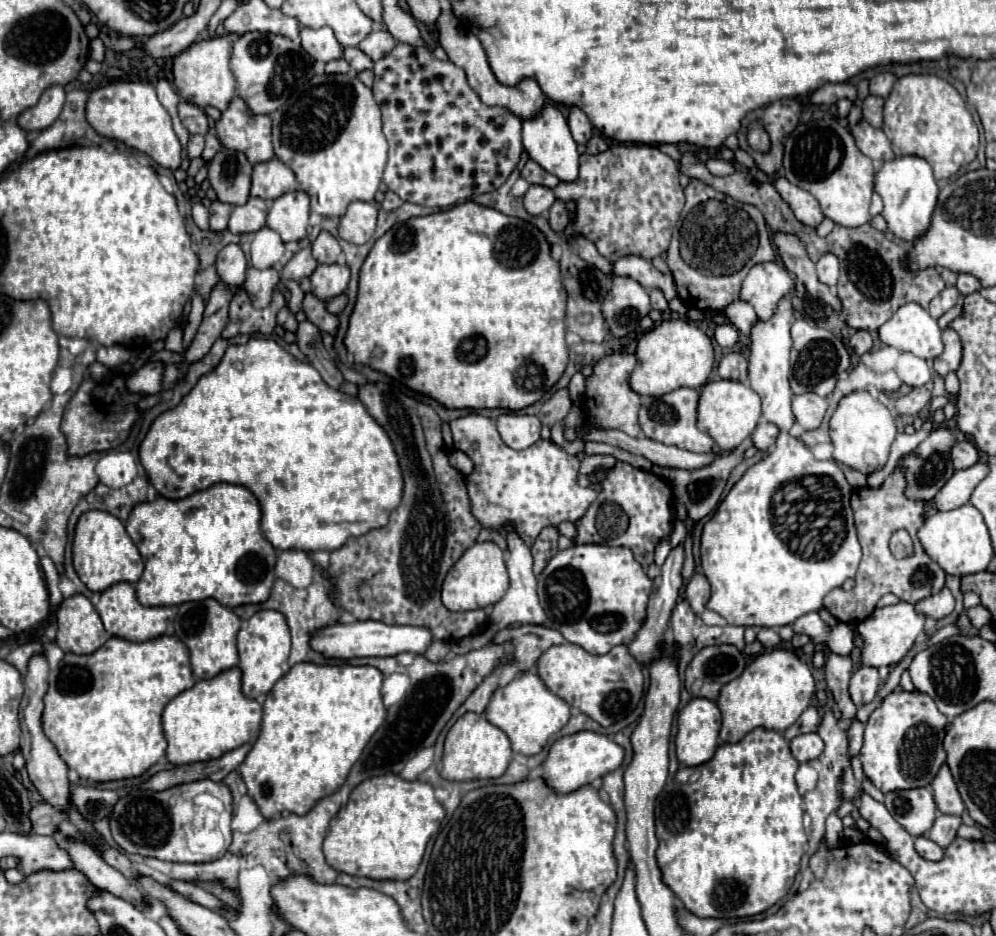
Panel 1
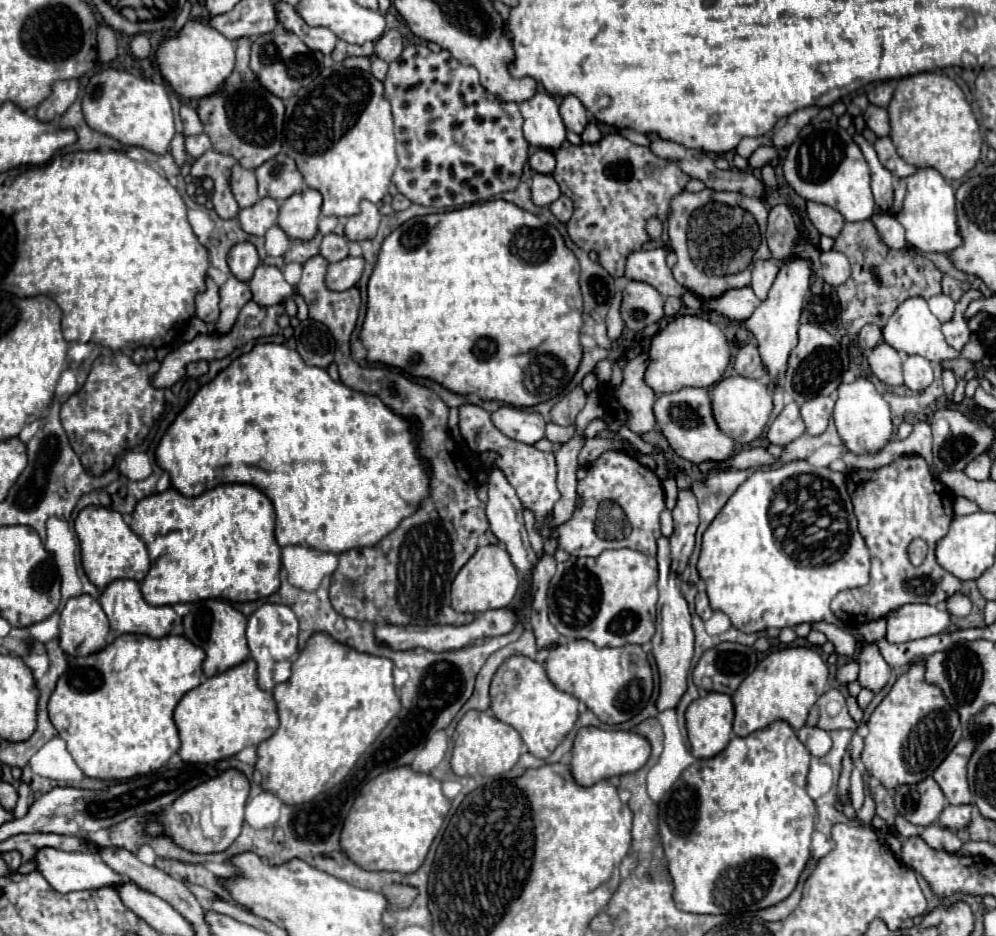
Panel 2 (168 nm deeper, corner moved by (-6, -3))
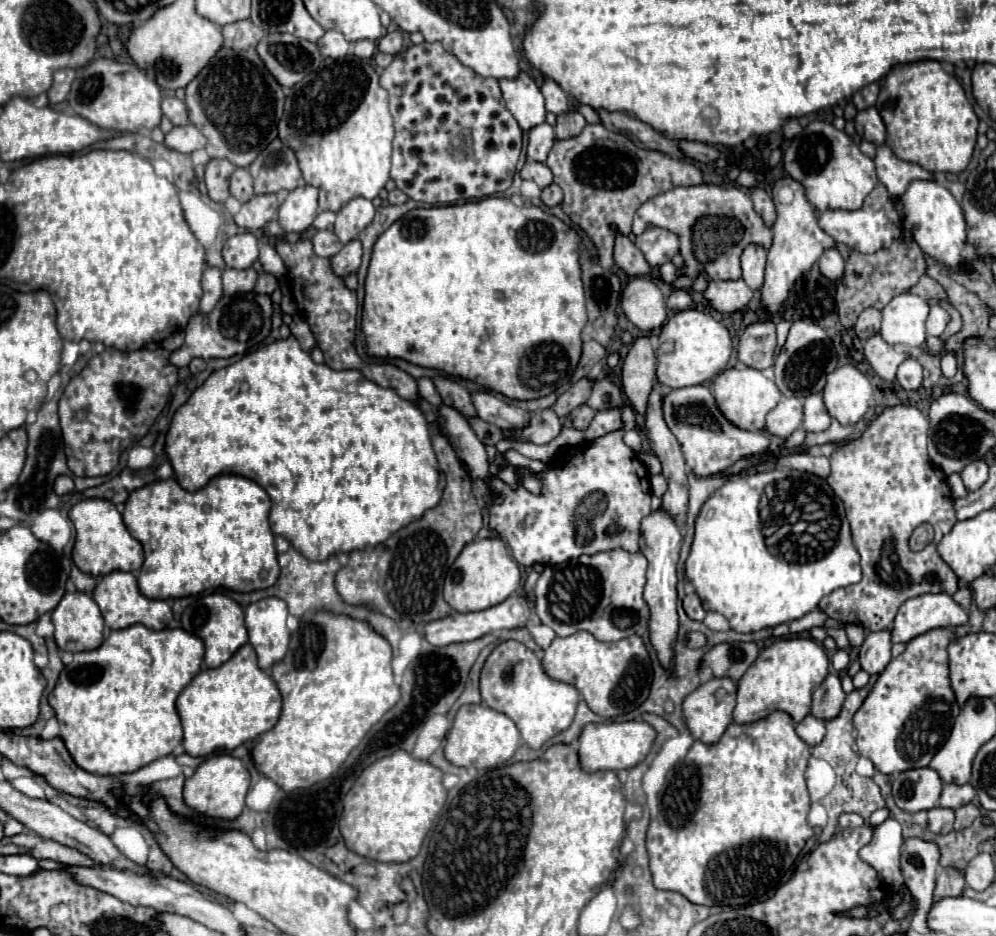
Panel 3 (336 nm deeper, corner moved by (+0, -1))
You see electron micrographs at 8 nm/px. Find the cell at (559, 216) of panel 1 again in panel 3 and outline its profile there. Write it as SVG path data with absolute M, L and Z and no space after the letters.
M549 184L547 188L541 190L541 200L551 208L551 206L555 206L555 204L561 204L563 192L561 192L561 188L559 188L557 184Z

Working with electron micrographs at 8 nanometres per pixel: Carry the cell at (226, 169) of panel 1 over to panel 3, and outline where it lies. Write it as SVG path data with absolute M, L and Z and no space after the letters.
M237 168L231 176L231 196L235 196L239 202L247 202L255 196L251 174L247 168Z

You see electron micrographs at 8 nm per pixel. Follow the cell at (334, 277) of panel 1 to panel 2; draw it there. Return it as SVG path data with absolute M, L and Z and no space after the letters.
M345 258L341 262L333 262L327 268L327 276L325 276L325 284L329 290L335 292L343 292L353 288L363 272L363 258Z

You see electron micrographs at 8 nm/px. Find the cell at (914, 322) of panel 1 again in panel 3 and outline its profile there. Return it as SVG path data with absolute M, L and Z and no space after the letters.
M911 292L895 296L883 308L881 336L889 344L903 344L911 350L919 350L927 338L925 320L929 314L929 304L925 298Z

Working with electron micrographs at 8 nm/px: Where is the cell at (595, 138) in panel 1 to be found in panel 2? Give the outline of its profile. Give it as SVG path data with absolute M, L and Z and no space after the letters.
M589 122L589 126L587 126L585 132L581 134L581 138L583 138L583 142L587 142L587 144L597 144L597 142L601 140L601 130L599 130L599 126L597 126L595 122Z

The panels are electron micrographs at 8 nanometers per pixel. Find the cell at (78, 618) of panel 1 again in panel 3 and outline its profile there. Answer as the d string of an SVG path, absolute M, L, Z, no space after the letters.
M85 592L65 594L53 610L55 642L61 650L83 652L103 644L103 616L95 600Z

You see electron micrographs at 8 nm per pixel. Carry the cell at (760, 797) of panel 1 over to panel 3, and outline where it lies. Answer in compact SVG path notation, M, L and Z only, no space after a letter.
M781 710L771 712L767 718L751 722L751 724L735 724L735 722L729 724L717 744L703 744L703 742L695 740L693 746L689 748L687 756L683 760L679 760L667 772L665 784L659 794L659 814L657 814L657 818L651 820L649 830L647 830L647 852L649 852L649 860L651 860L651 874L653 874L655 888L679 892L679 894L687 896L687 900L691 900L693 904L721 906L721 908L747 906L747 904L753 904L753 902L765 898L771 890L775 890L779 886L783 872L787 872L793 866L793 862L799 856L799 852L803 850L805 842L813 836L813 828L807 824L811 798L809 798L809 792L805 786L805 768L807 768L809 756L811 756L811 752L809 752L807 744L795 732L793 718Z

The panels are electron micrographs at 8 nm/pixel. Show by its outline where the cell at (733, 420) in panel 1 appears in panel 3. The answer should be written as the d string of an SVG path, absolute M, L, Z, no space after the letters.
M727 368L723 370L711 384L711 390L715 394L715 400L721 408L721 412L731 420L735 426L743 430L763 430L765 428L765 416L777 406L781 392L775 386L771 378L767 378L761 370L757 368Z

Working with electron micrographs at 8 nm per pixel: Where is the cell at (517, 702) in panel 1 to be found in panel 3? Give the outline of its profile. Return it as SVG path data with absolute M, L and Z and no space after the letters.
M517 640L501 642L493 648L481 670L481 698L497 712L507 714L531 748L541 748L549 738L569 728L579 702L575 686L553 680L545 674L541 660Z

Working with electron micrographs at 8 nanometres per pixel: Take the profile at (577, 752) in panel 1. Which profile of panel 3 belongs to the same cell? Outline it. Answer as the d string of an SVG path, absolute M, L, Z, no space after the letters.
M643 720L631 722L611 722L611 724L587 724L579 738L579 760L583 770L597 772L597 770L623 770L633 768L647 758L651 746L657 738L657 732L651 724Z

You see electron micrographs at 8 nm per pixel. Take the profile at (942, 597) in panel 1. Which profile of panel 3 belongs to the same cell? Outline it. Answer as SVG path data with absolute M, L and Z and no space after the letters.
M961 586L953 596L955 596L955 600L959 600L959 604L963 604L963 608L969 608L971 602L973 602L971 586Z

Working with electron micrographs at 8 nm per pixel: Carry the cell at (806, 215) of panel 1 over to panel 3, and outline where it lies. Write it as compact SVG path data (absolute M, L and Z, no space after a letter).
M877 184L873 192L865 198L863 206L857 210L827 210L819 216L819 226L839 244L845 244L851 250L873 254L881 248L887 248L893 244L893 240L903 236L901 218L895 210L895 204L883 184Z

